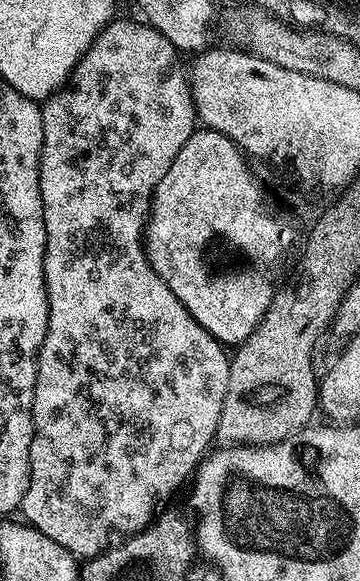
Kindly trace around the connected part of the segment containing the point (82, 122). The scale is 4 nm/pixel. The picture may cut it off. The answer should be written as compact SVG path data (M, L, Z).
M116 17L113 18L111 23L106 24L96 34L96 40L89 47L88 52L81 55L79 61L76 62L76 67L72 70L72 74L68 76L66 85L53 91L47 99L43 100L40 109L42 113L42 137L44 138L40 153L40 192L42 193L42 201L44 202L44 228L46 229L44 284L46 285L46 297L48 298L48 328L46 329L44 343L40 346L40 352L36 355L36 384L34 385L34 401L32 402L30 477L28 478L28 488L24 494L22 512L24 511L25 515L23 515L23 518L31 526L37 527L42 533L46 533L46 537L50 537L50 541L58 541L70 554L77 557L95 557L101 554L109 546L108 534L111 531L128 531L124 533L139 533L143 531L145 527L153 522L154 516L157 514L157 512L155 513L156 502L159 499L166 498L171 491L178 490L183 483L185 486L189 482L190 476L196 470L196 466L200 464L200 460L204 458L206 452L213 446L216 439L216 430L220 424L220 414L224 408L224 398L226 397L228 378L230 377L230 369L228 368L230 355L226 350L225 344L215 339L205 327L198 325L198 321L194 321L194 317L184 308L182 301L178 301L178 297L174 297L170 285L166 285L166 281L162 281L162 277L158 277L158 273L154 273L154 269L148 263L148 258L144 256L142 232L146 226L146 220L152 203L152 193L155 191L158 181L162 181L162 177L166 177L166 169L170 169L170 165L174 165L174 157L178 157L182 145L186 145L186 141L191 137L192 132L197 130L198 120L196 118L196 106L192 104L192 92L188 86L188 77L182 63L180 67L181 52L177 51L176 46L166 37L162 37L162 33L158 33L158 29L154 29L147 21L139 22L135 23L132 19L120 19L120 17Z

